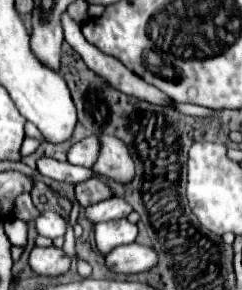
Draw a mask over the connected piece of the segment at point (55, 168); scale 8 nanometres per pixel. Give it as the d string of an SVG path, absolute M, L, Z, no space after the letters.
M39 158L37 170L47 178L57 180L57 182L65 182L65 184L77 184L77 182L89 180L93 176L93 172L89 168L79 168L69 162L57 162L53 158Z

